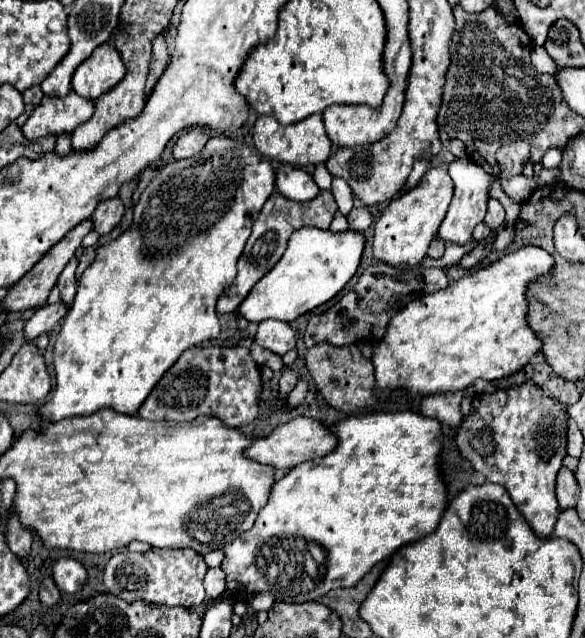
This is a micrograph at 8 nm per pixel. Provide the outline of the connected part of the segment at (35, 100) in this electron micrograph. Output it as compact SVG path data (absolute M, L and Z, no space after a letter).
M32 85L32 87L28 87L26 91L24 91L24 103L26 103L26 109L24 109L24 113L16 119L18 121L18 125L22 125L28 117L30 117L30 113L32 113L32 109L40 103L40 99L42 99L42 89L40 89L40 85Z

